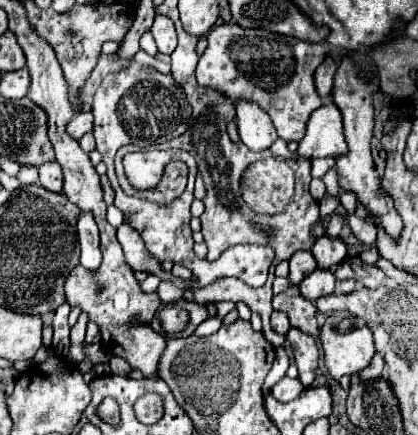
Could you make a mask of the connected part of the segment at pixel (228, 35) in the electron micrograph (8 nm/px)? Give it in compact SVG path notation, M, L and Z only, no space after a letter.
M237 23L219 25L209 33L209 47L201 55L195 73L199 85L215 87L233 101L251 99L271 117L283 141L301 141L313 109L321 107L313 71L327 55L325 45L269 33L241 29Z

